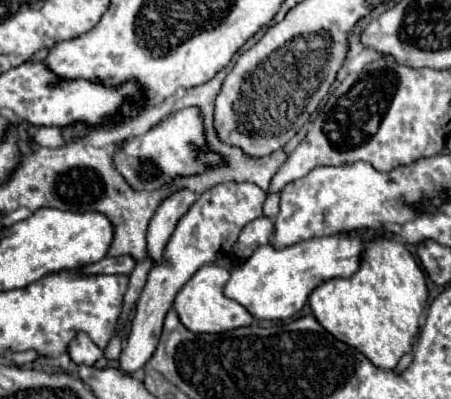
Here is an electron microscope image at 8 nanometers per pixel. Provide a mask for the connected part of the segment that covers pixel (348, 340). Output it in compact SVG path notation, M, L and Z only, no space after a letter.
M378 235L378 237L364 241L364 245L366 247L362 253L360 269L348 279L336 277L336 279L324 281L310 293L308 303L310 303L310 309L312 309L314 317L318 319L318 323L328 333L332 333L338 341L358 349L380 369L394 369L398 365L400 357L404 353L412 351L414 335L420 331L420 315L428 301L426 277L424 277L422 269L418 267L418 263L414 261L412 253L396 237Z

